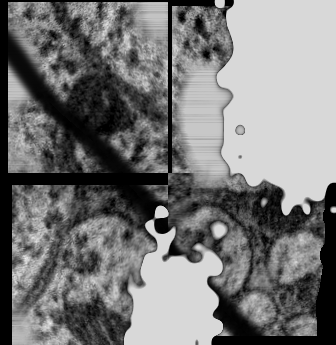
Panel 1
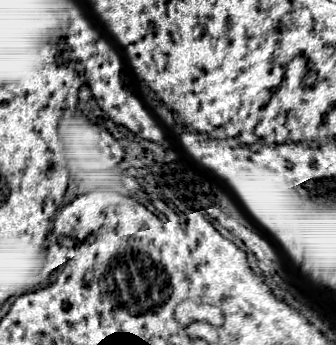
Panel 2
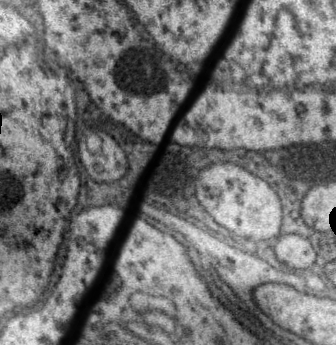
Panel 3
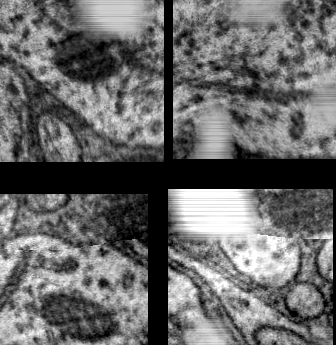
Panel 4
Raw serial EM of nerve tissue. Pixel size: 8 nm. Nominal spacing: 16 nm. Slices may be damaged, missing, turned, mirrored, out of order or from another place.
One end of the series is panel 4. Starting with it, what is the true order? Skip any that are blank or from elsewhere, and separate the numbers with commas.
4, 1, 3, 2

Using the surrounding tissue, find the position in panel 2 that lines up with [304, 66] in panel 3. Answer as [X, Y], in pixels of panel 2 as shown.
[295, 124]

